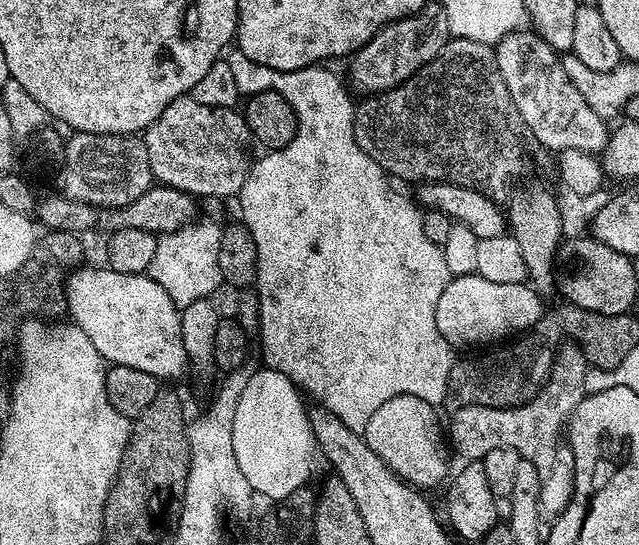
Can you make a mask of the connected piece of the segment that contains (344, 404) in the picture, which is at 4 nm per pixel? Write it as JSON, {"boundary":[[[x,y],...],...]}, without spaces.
{"boundary":[[[237,46],[228,47],[225,59],[229,70],[233,70],[233,78],[237,82],[237,90],[240,94],[254,94],[257,92],[279,92],[289,106],[293,106],[293,114],[297,118],[297,134],[293,142],[289,142],[284,148],[276,148],[268,151],[267,156],[260,160],[256,159],[252,163],[251,171],[247,174],[247,181],[241,193],[243,200],[242,223],[253,234],[253,242],[257,246],[257,274],[253,285],[257,290],[257,301],[251,294],[243,294],[239,300],[239,313],[237,319],[244,328],[254,330],[259,324],[259,342],[261,344],[262,365],[275,369],[285,374],[301,390],[308,392],[316,398],[314,400],[322,407],[328,408],[349,430],[362,434],[369,423],[369,418],[383,402],[398,395],[416,395],[417,398],[424,399],[425,402],[439,406],[447,400],[447,379],[451,373],[453,363],[453,346],[437,330],[437,298],[441,298],[441,290],[453,278],[449,266],[445,266],[445,254],[442,247],[433,242],[429,242],[425,229],[421,226],[423,212],[417,207],[416,201],[409,195],[402,196],[399,192],[394,192],[387,183],[388,177],[385,175],[383,167],[375,161],[357,142],[353,134],[353,118],[355,117],[356,101],[351,100],[352,93],[339,81],[339,76],[335,72],[330,72],[330,67],[311,64],[308,68],[301,70],[273,70],[269,66],[261,66],[257,62],[249,59]]]}

